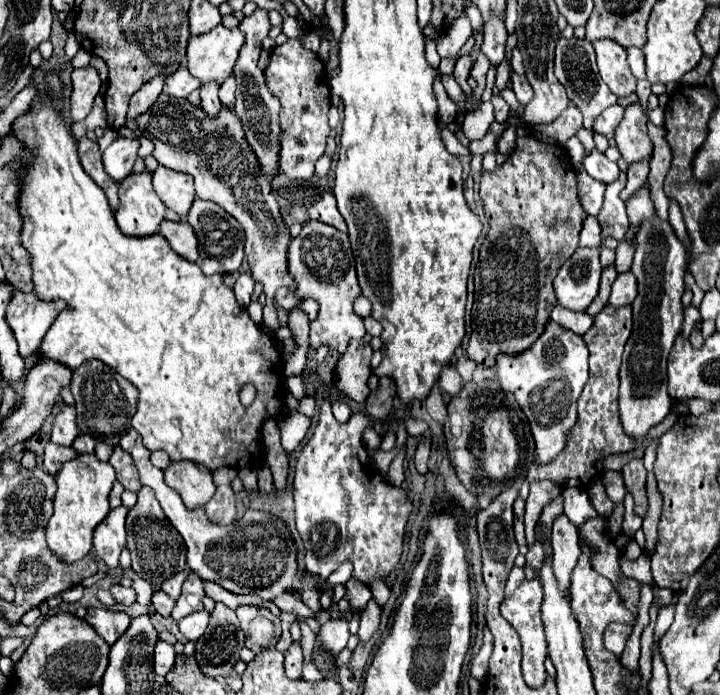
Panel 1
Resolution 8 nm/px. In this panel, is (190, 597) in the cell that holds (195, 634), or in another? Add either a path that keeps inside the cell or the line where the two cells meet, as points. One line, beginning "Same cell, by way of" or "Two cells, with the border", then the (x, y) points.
Two cells, with the border (177, 622), (179, 620), (182, 620), (185, 616), (192, 614), (193, 612), (204, 610)

